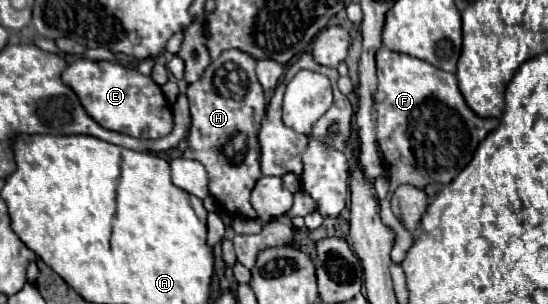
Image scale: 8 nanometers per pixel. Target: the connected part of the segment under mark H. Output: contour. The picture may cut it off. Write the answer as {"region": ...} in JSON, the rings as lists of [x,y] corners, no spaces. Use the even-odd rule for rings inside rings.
{"region":[[[227,50],[213,60],[199,82],[187,86],[191,130],[185,158],[199,160],[209,174],[209,192],[233,216],[255,218],[249,194],[261,176],[257,132],[265,116],[263,88],[255,76],[255,60],[239,50]]]}

